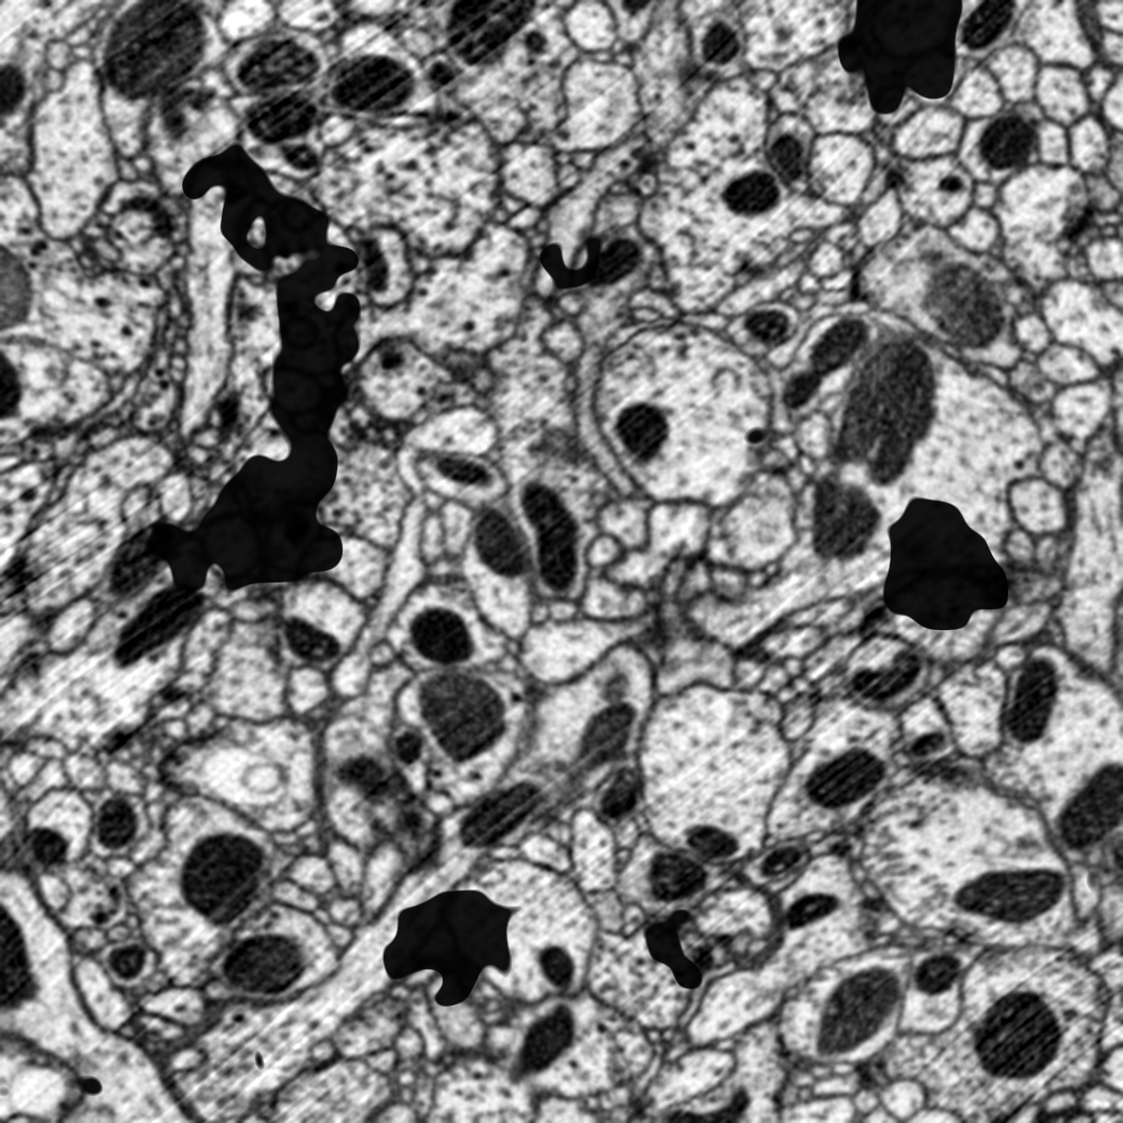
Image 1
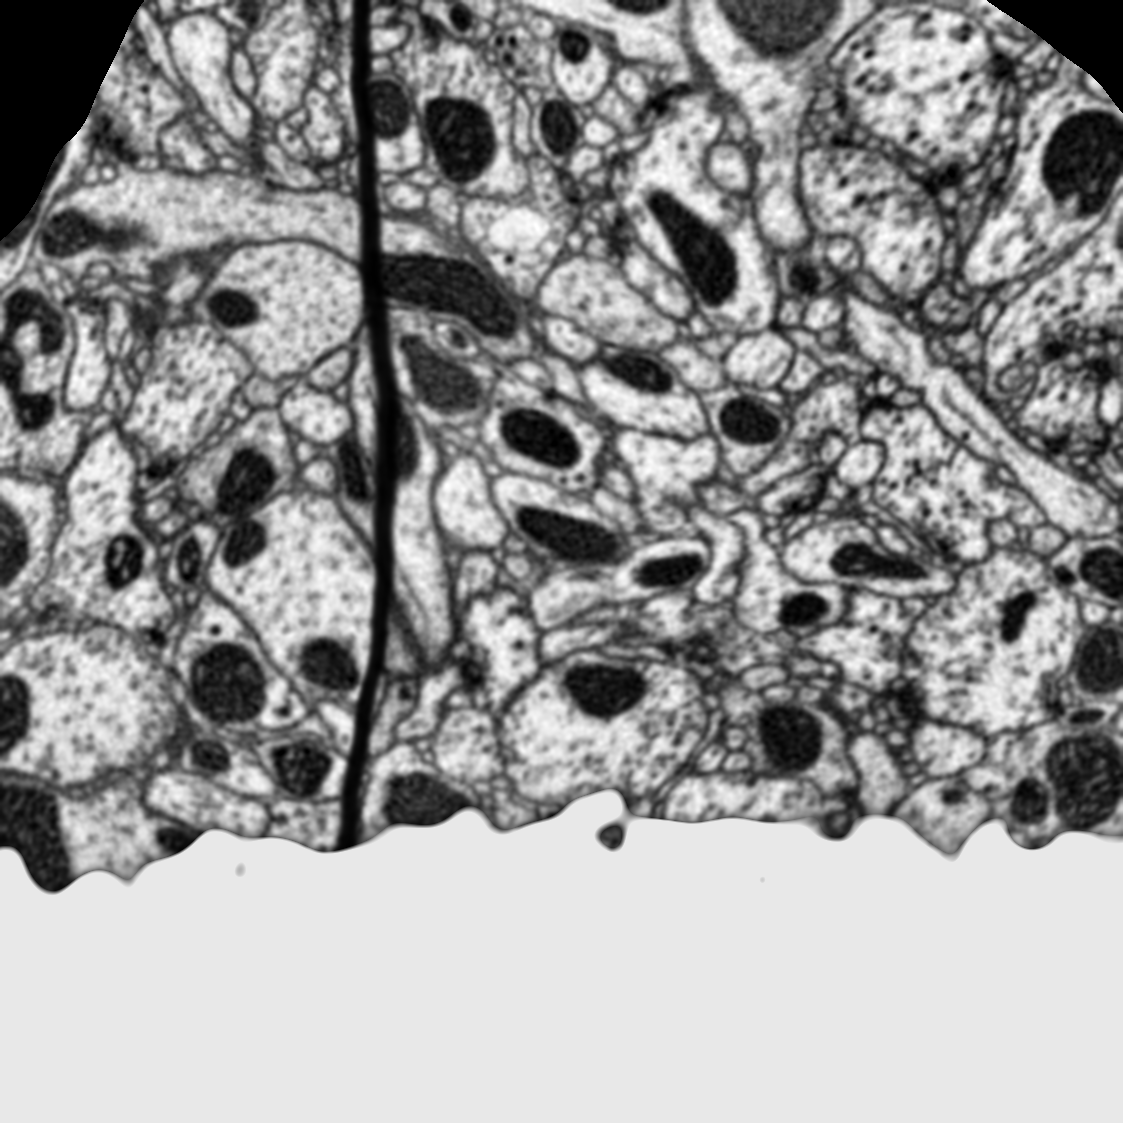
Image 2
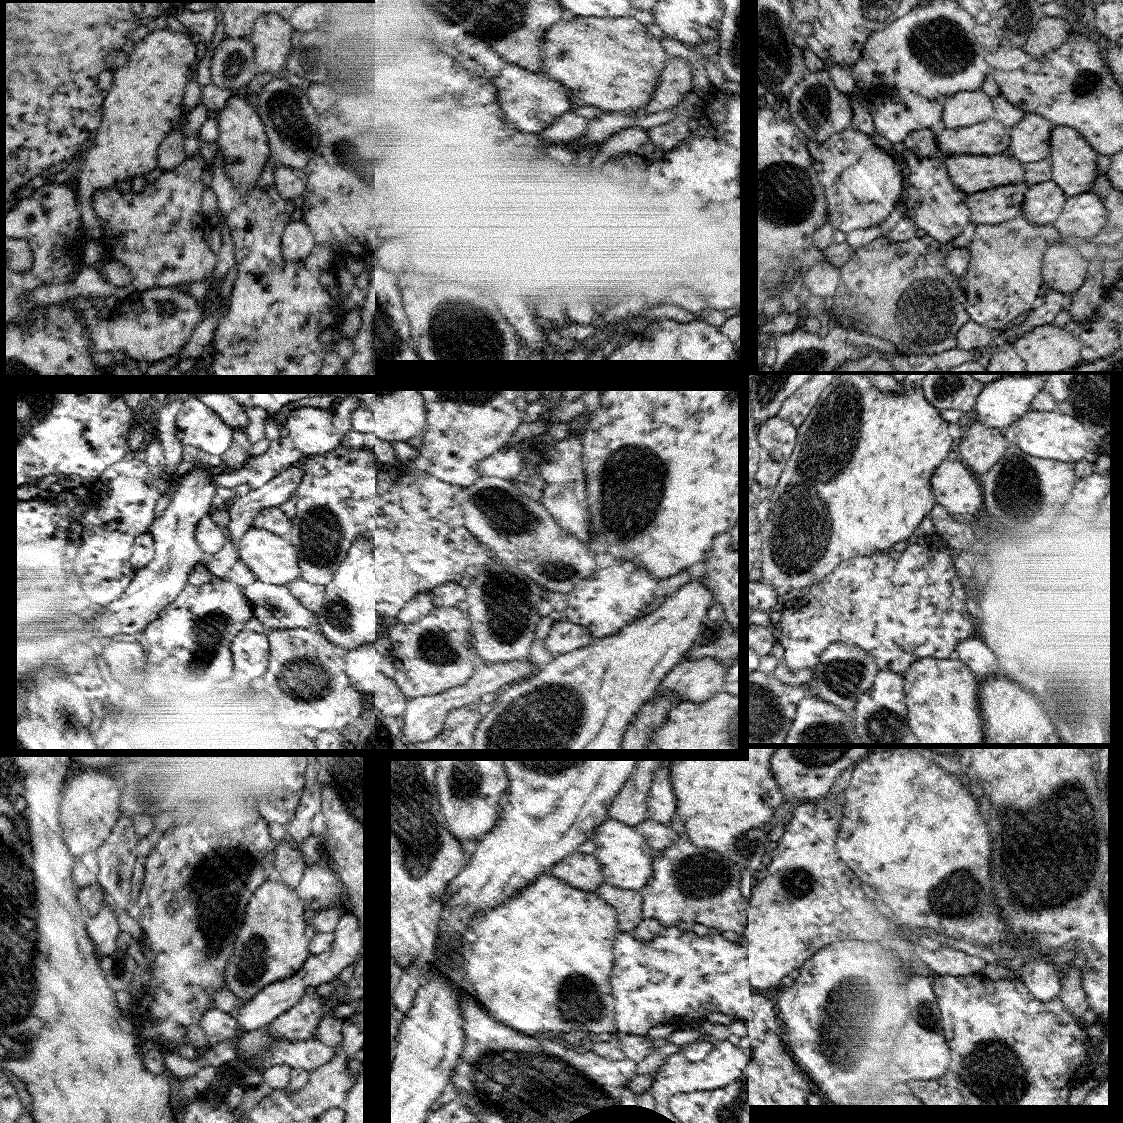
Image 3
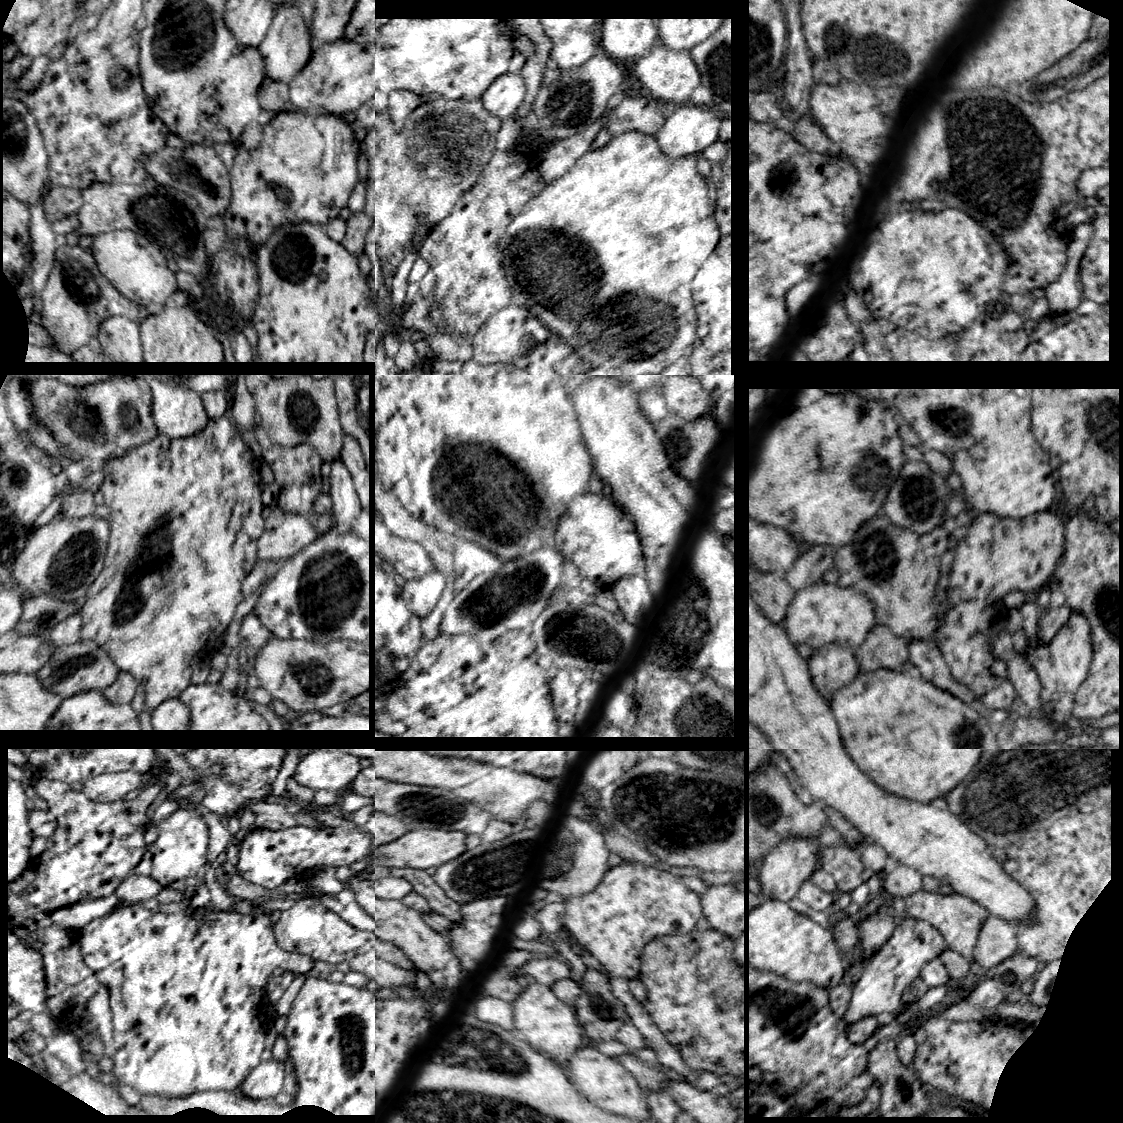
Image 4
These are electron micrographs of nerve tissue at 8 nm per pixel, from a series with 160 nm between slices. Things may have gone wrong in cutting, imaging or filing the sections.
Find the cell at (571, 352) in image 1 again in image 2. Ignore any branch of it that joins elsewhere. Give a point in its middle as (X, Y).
(758, 677)

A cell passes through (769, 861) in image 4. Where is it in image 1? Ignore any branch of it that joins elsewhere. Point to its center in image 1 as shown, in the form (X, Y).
(313, 872)

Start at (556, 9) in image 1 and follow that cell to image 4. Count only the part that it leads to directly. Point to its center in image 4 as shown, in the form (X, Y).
(109, 419)

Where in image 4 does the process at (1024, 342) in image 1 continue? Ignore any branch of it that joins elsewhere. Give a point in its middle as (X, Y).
(503, 98)

